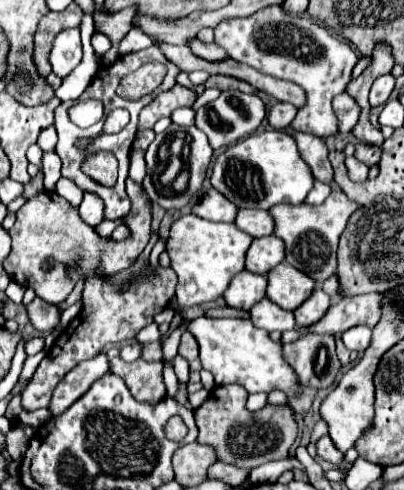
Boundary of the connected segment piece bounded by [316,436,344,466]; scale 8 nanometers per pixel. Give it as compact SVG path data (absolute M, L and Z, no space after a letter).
M322 436L322 438L316 442L316 452L318 452L320 458L332 462L334 466L340 466L342 460L344 460L344 454L338 452L338 448L334 448L334 444L332 444L332 440L330 440L328 436Z

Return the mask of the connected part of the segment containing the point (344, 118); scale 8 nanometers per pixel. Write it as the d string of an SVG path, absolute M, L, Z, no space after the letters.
M338 94L332 102L334 106L334 114L338 116L338 122L340 122L340 132L350 132L358 118L360 118L360 106L356 104L356 100L350 96L350 94Z

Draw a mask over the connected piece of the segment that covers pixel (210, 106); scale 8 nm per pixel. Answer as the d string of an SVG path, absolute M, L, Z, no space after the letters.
M226 90L214 102L208 102L196 110L196 128L200 128L208 136L210 146L214 150L220 150L256 132L256 128L260 126L264 118L266 118L266 108L264 108L264 102L256 94L244 94L240 90Z

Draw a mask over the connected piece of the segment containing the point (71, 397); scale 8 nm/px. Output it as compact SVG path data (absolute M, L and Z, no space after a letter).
M100 352L98 356L78 364L68 376L64 376L64 380L60 380L58 388L54 388L48 408L50 414L58 416L66 408L70 408L70 404L74 404L74 400L78 400L78 396L82 396L82 392L86 392L86 388L90 388L90 384L98 380L98 376L102 376L106 370L108 370L106 352Z

